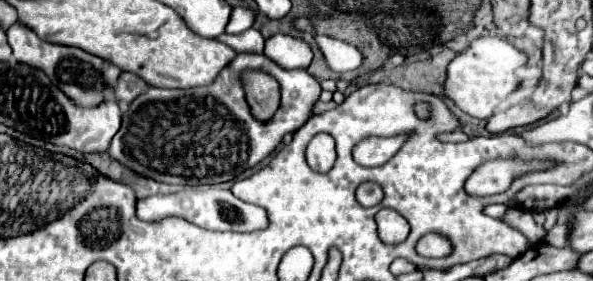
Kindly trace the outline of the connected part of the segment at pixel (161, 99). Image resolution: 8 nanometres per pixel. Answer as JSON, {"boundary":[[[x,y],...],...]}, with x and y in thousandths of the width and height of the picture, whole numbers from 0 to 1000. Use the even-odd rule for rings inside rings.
{"boundary":[[[403,189],[373,267],[356,302],[346,310],[325,310],[325,317],[258,317],[251,310],[245,331],[238,331],[207,409],[204,459],[187,502],[184,559],[204,580],[207,594],[218,594],[221,609],[245,623],[251,637],[265,637],[268,651],[288,651],[288,658],[366,658],[396,637],[410,609],[430,594],[437,573],[444,573],[450,552],[464,537],[464,523],[474,509],[474,495],[484,473],[494,473],[497,452],[508,452],[524,409],[528,381],[538,352],[541,310],[538,295],[514,253],[514,246],[477,246],[467,238],[454,203],[447,196],[427,196],[427,189]],[[410,246],[444,246],[454,253],[474,302],[474,381],[467,402],[450,431],[440,438],[427,423],[420,402],[420,374],[413,367],[413,331],[406,317],[403,267]]]}

